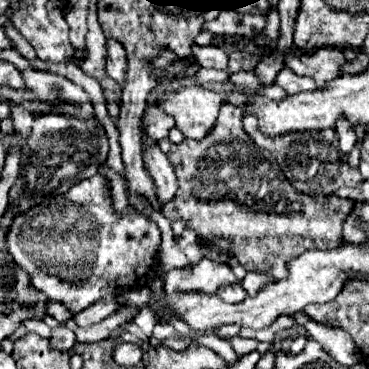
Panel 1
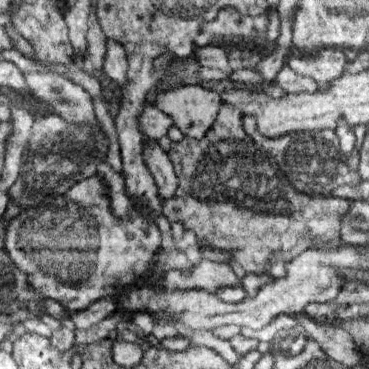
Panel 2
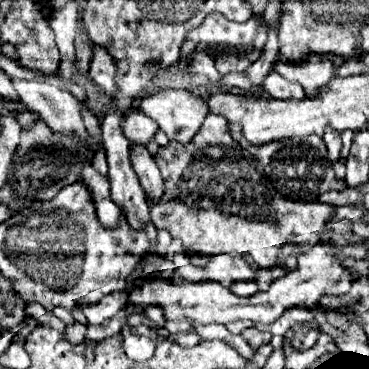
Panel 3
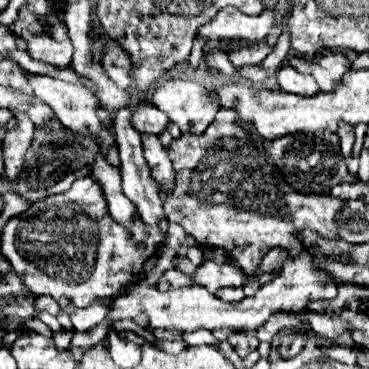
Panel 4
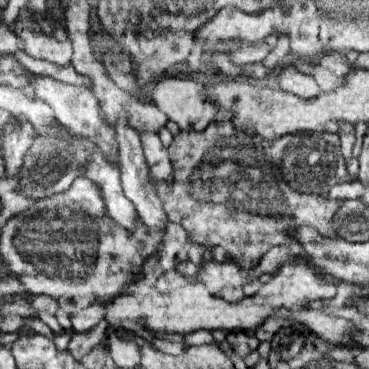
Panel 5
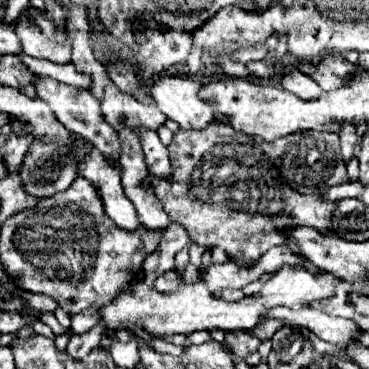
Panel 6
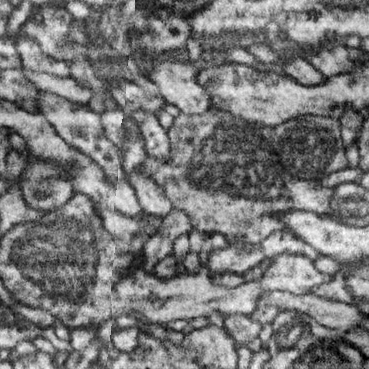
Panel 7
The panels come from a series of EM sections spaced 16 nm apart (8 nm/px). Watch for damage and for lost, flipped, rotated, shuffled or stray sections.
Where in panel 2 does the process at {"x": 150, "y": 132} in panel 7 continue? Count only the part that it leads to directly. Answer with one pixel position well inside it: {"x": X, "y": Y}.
{"x": 159, "y": 165}

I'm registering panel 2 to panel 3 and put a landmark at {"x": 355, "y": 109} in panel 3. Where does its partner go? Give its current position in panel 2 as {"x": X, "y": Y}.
{"x": 368, "y": 103}

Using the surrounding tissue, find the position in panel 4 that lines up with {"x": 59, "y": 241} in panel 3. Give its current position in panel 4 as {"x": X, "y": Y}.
{"x": 72, "y": 235}

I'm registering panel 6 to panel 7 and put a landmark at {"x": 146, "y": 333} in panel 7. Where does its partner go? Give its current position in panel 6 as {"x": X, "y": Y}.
{"x": 146, "y": 348}

